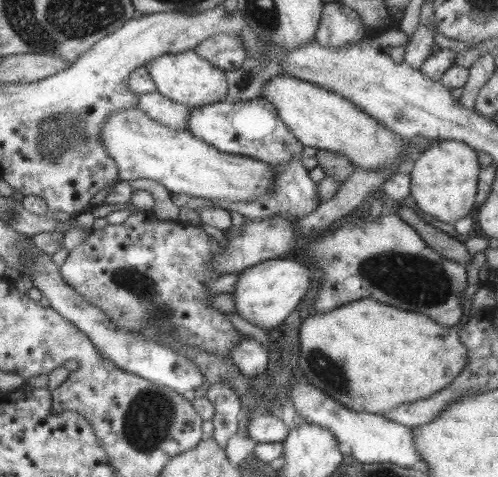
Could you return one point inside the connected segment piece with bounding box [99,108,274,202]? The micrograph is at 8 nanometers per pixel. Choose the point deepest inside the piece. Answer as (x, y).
(140, 147)

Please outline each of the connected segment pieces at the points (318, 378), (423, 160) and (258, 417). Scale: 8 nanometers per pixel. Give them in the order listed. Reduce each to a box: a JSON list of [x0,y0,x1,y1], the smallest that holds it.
[[297,299,466,414],[410,140,480,223],[247,414,289,443]]

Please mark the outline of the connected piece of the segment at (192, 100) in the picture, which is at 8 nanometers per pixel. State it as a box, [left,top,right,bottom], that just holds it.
[144,50,227,107]

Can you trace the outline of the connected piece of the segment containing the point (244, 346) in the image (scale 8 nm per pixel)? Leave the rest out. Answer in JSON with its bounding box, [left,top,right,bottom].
[230,335,268,380]

